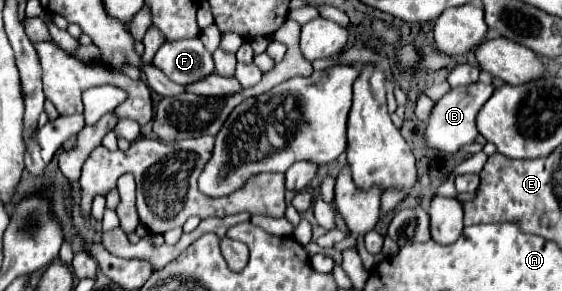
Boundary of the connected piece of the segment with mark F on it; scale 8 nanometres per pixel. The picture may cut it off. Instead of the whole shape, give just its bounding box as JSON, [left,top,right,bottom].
[154,37,214,87]

